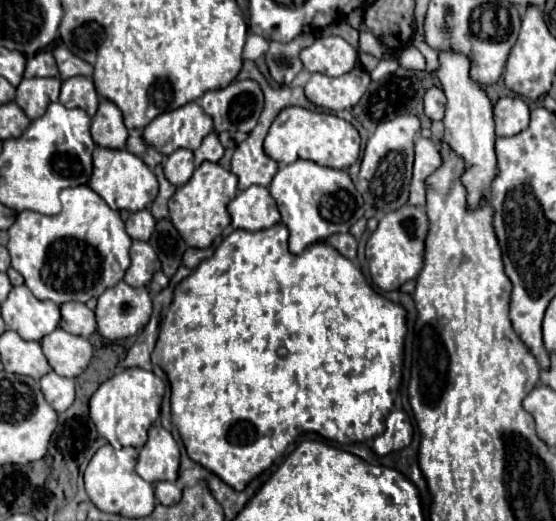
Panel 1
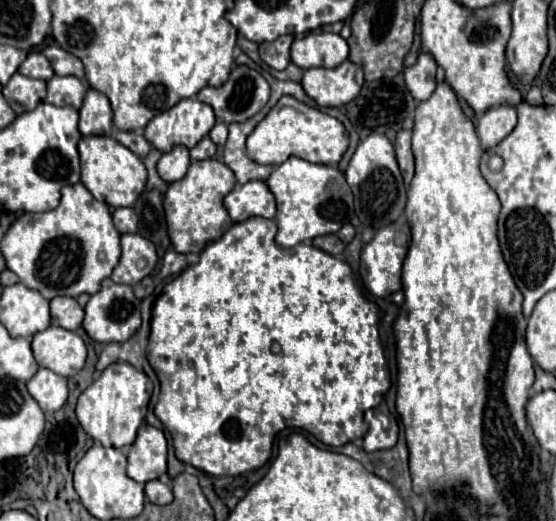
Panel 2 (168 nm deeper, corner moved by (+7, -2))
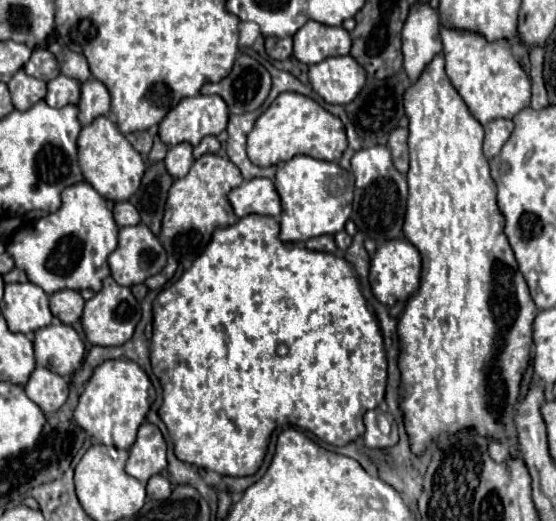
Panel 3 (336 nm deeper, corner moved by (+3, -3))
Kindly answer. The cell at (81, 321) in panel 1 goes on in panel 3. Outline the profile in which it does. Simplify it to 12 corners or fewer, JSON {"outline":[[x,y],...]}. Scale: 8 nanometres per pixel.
{"outline":[[79,291],[51,295],[51,313],[65,325],[81,319]]}

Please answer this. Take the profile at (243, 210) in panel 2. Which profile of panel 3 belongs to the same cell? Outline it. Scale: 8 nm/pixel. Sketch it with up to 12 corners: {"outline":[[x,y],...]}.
{"outline":[[271,179],[245,181],[229,193],[237,217],[281,217]]}

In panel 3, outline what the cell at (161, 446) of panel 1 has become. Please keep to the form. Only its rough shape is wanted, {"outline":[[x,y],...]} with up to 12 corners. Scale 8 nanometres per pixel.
{"outline":[[143,423],[125,471],[147,485],[167,469],[167,443]]}

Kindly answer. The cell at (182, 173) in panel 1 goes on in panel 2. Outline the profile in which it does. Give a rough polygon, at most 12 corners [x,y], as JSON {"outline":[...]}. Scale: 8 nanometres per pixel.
{"outline":[[189,150],[165,152],[157,172],[165,182],[181,180],[189,168]]}

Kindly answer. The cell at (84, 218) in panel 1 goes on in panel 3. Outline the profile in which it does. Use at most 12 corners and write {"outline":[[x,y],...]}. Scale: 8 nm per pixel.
{"outline":[[87,181],[13,233],[15,267],[47,295],[99,291],[119,227]]}

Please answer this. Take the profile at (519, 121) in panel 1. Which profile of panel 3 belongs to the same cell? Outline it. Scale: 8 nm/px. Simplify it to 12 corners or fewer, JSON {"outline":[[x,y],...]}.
{"outline":[[511,119],[485,125],[483,153],[493,159],[513,131]]}

